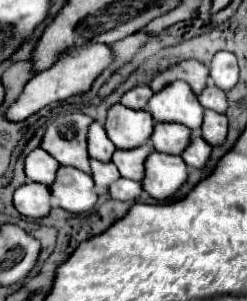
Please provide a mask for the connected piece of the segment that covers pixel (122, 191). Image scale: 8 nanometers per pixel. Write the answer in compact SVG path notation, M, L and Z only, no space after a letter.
M118 179L108 187L108 193L112 199L118 201L136 201L142 193L142 185L138 181L130 181L130 179Z

